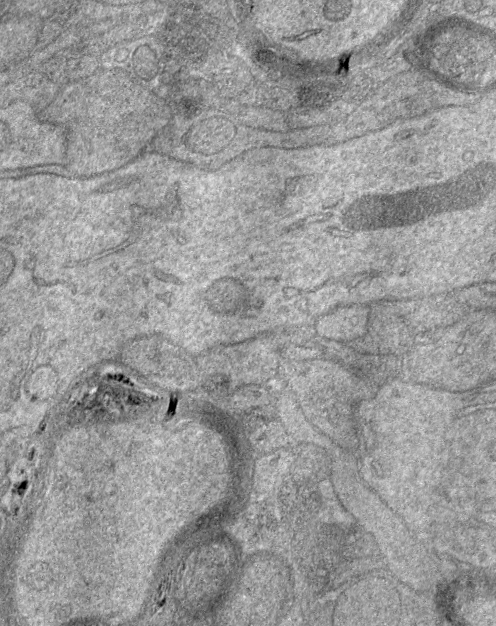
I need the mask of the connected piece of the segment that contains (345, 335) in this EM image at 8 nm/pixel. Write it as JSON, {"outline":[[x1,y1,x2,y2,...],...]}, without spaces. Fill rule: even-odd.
{"outline":[[370,305,339,306,317,319,314,324,316,334,348,344,367,333,370,311]]}

